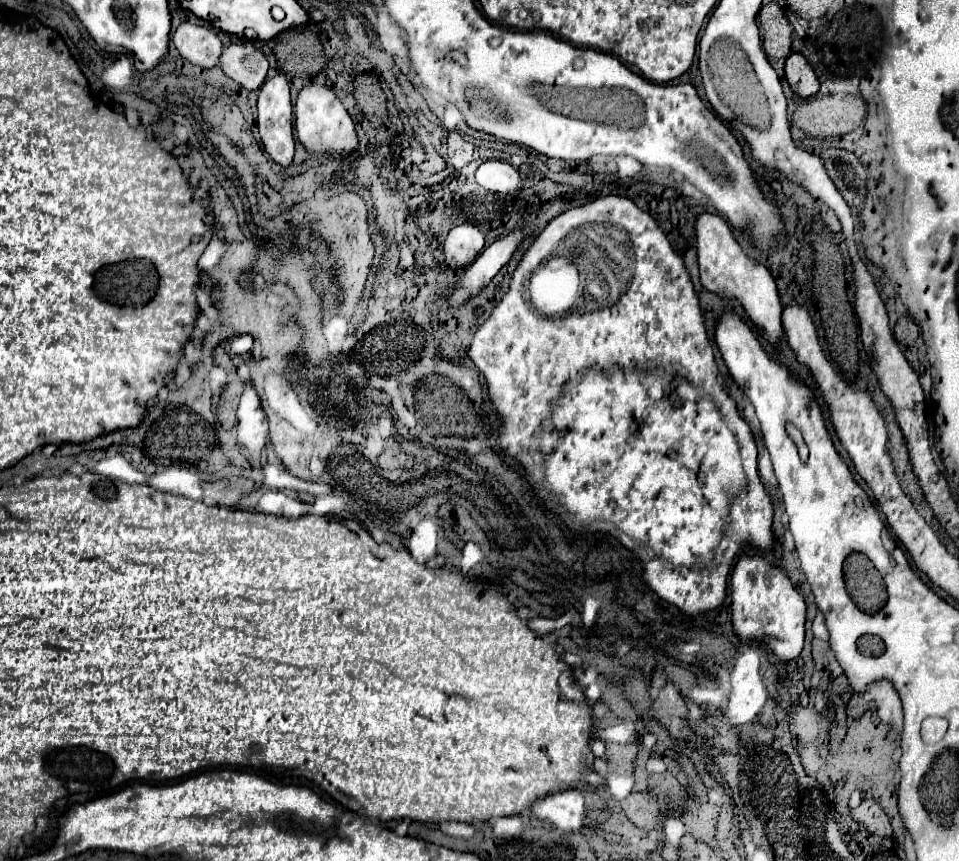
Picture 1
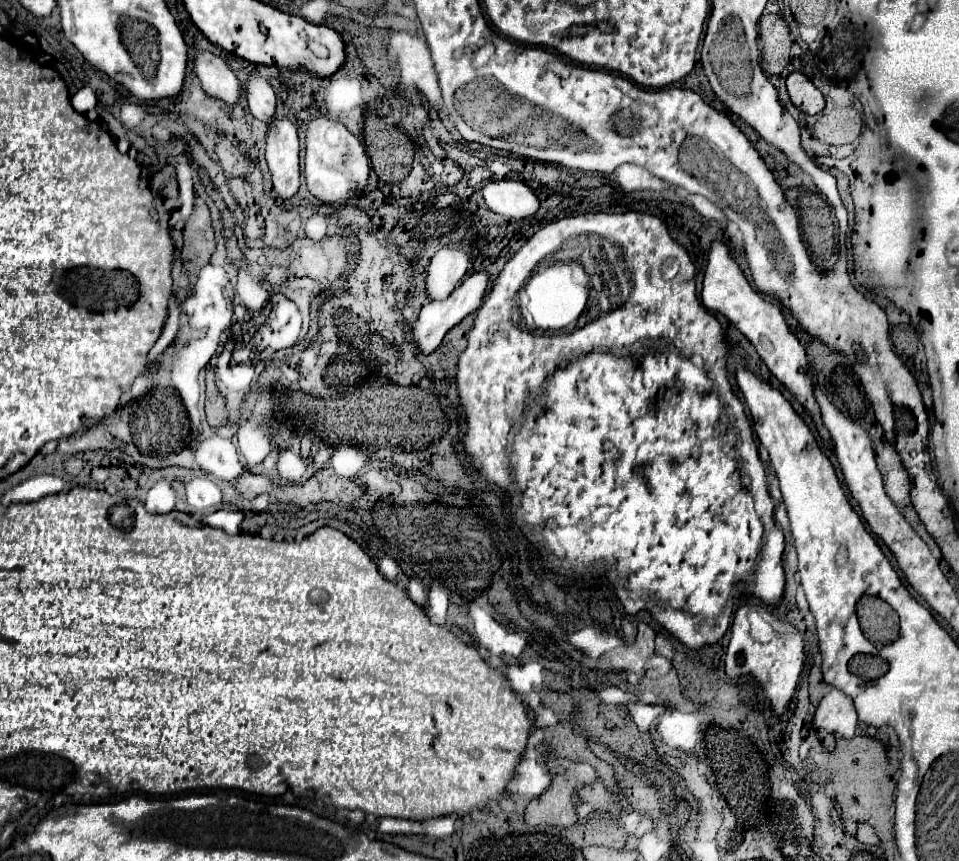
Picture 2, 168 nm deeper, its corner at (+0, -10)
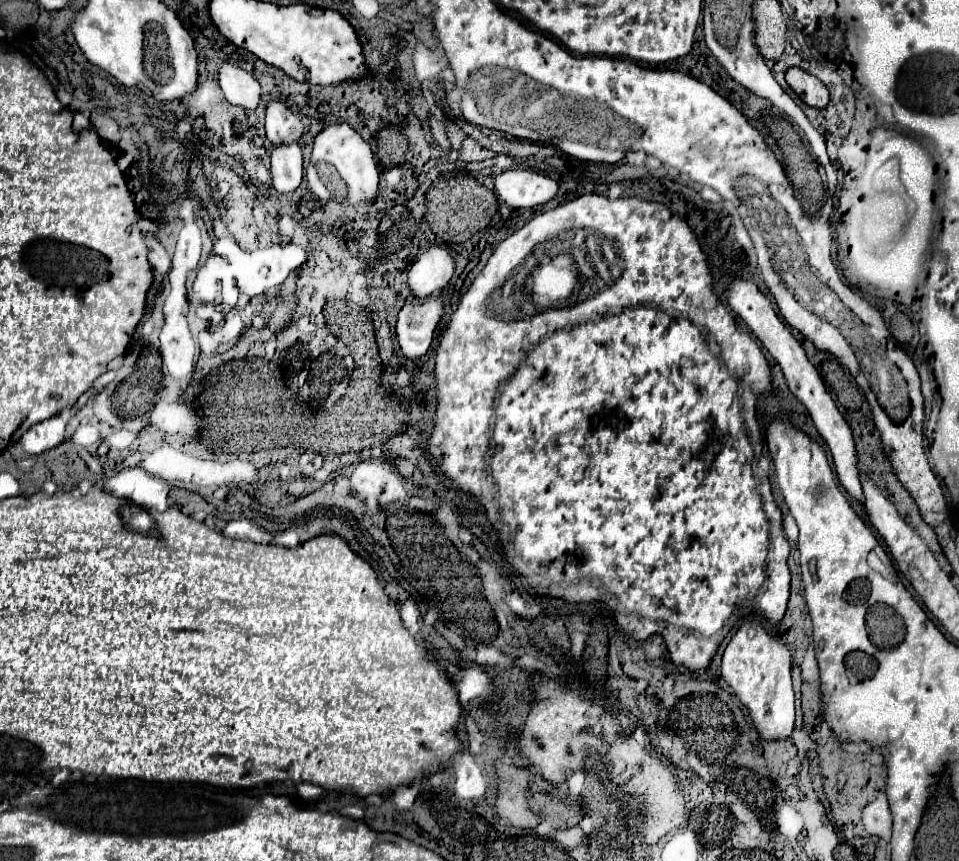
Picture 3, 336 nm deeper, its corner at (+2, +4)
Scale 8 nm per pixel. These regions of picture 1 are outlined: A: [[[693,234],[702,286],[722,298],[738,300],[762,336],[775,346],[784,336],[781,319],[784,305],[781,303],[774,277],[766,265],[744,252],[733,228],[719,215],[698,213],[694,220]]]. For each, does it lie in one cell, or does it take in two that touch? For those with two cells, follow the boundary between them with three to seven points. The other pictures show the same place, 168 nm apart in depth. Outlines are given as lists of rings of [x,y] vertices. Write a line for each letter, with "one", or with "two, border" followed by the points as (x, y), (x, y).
A: one

